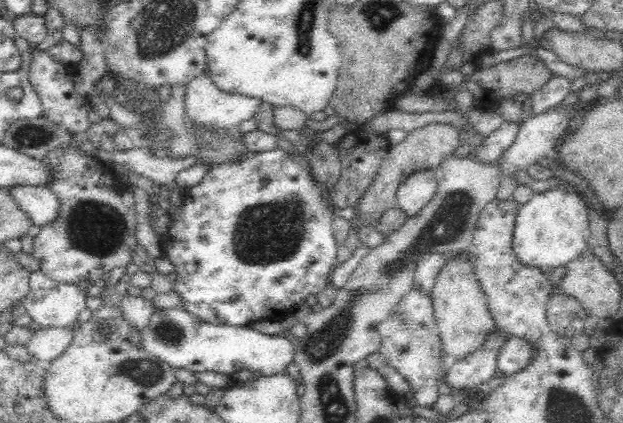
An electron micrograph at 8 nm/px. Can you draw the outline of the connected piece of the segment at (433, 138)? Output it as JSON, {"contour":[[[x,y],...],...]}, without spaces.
{"contour":[[[428,124],[427,126],[412,130],[404,140],[396,145],[390,145],[389,152],[382,160],[381,166],[371,186],[363,192],[359,202],[353,206],[354,218],[349,220],[352,229],[357,232],[363,226],[374,228],[375,223],[385,211],[395,207],[396,190],[401,182],[411,173],[432,169],[439,166],[444,158],[451,156],[459,146],[459,133],[450,124]]]}

